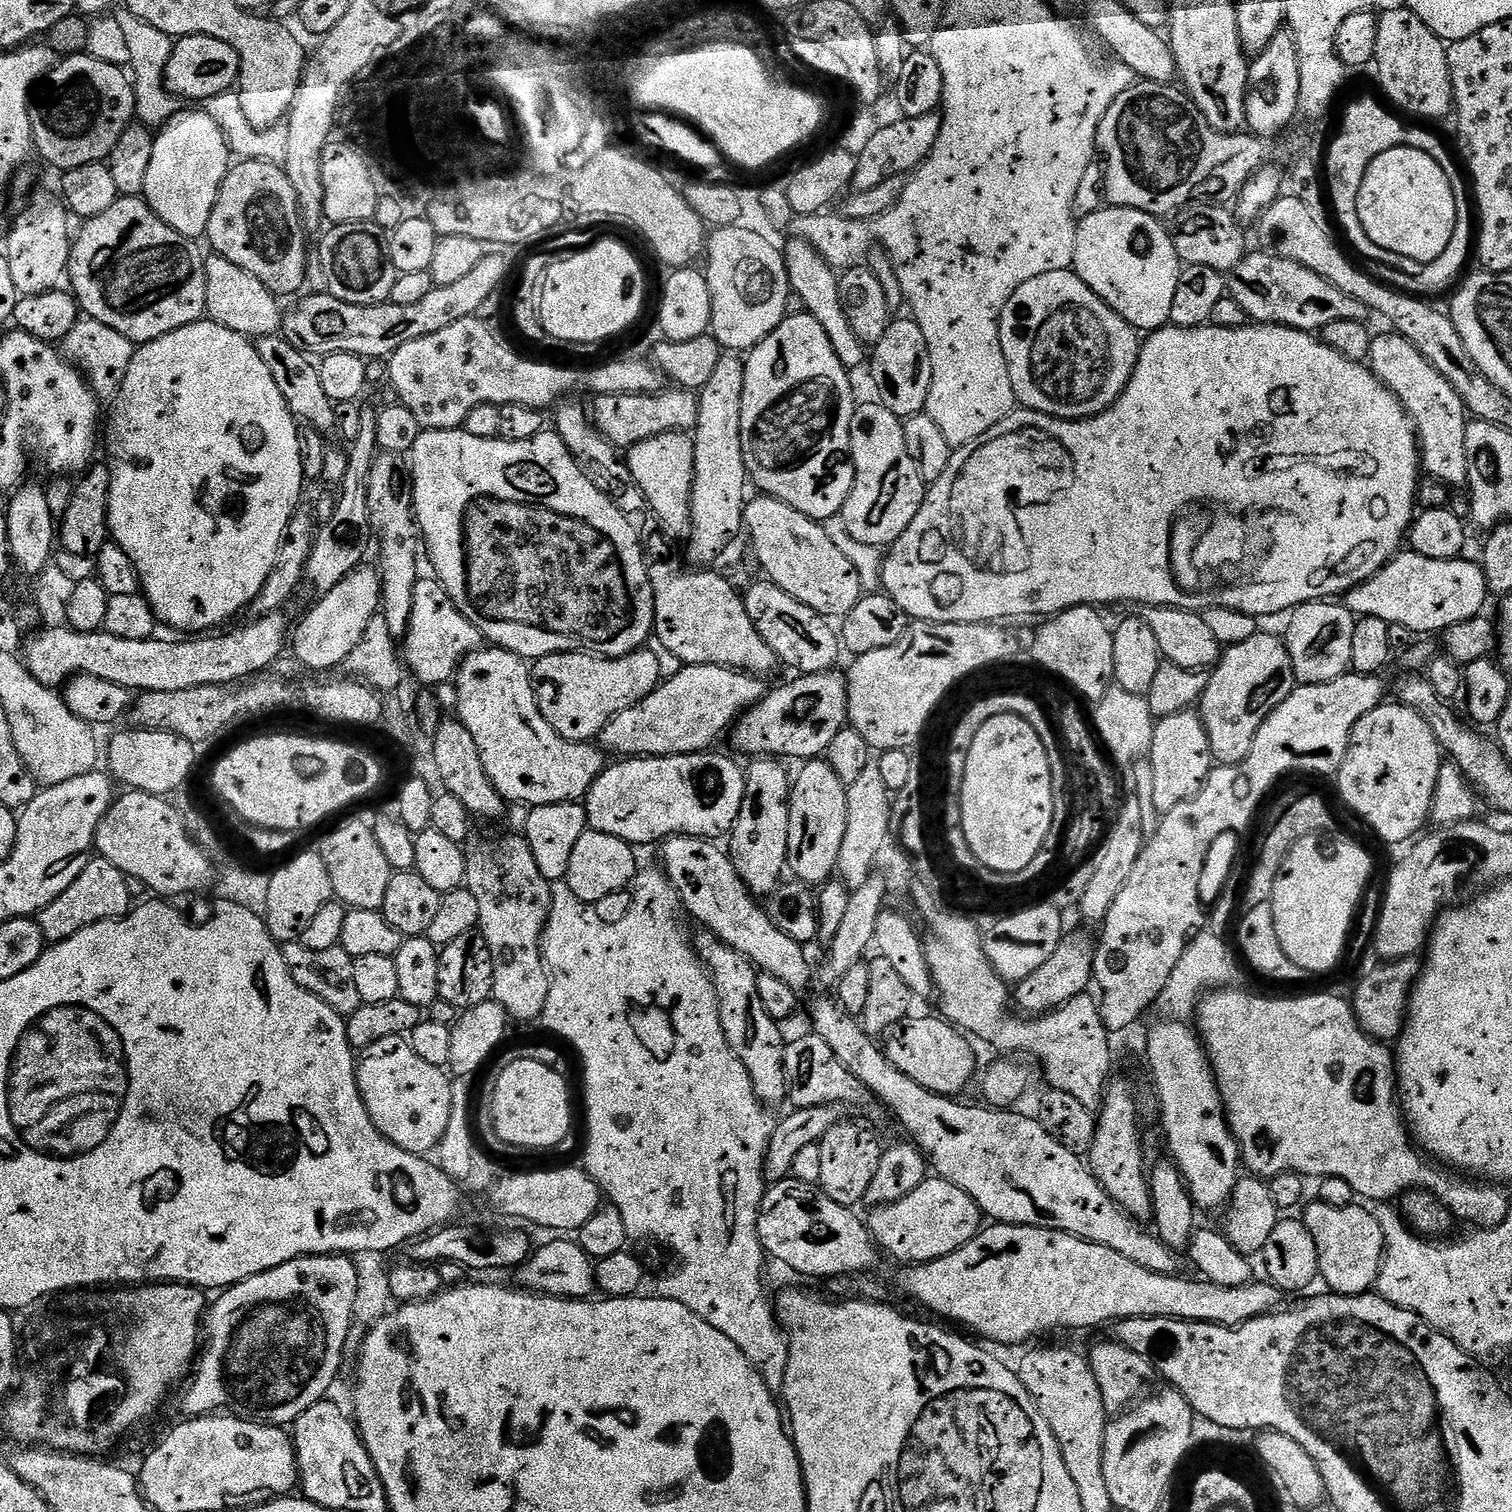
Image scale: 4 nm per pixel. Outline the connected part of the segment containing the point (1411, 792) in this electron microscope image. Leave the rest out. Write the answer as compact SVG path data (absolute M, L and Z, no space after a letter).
M1385 702L1370 710L1370 714L1366 714L1366 718L1354 726L1334 781L1340 787L1340 796L1350 811L1357 812L1386 843L1400 844L1403 840L1411 841L1421 831L1419 828L1429 823L1441 763L1442 749L1436 741L1434 730L1426 726L1424 719L1404 704Z

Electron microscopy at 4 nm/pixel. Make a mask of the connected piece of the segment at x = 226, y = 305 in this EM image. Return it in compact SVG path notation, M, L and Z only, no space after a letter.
M215 254L205 259L204 269L206 270L207 319L249 338L274 336L281 331L281 301L276 293L262 286L262 282L258 282L254 274L242 270L242 266L234 266L234 262L230 262L225 256Z

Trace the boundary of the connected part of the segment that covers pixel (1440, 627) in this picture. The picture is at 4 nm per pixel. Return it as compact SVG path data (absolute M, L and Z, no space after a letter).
M1401 550L1389 560L1378 574L1374 574L1366 582L1344 593L1342 603L1357 617L1369 616L1382 618L1387 624L1406 626L1406 630L1423 634L1436 632L1443 634L1450 626L1458 626L1470 618L1481 615L1485 611L1484 603L1490 599L1488 583L1484 577L1483 567L1467 558L1459 560L1439 560L1438 558L1422 558L1422 554L1411 550Z

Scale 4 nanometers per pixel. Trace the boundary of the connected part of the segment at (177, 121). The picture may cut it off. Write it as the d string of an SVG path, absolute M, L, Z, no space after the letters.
M181 110L169 118L154 136L154 154L150 154L150 167L146 174L143 199L178 234L200 238L207 233L210 214L222 182L234 163L223 130L205 110Z

